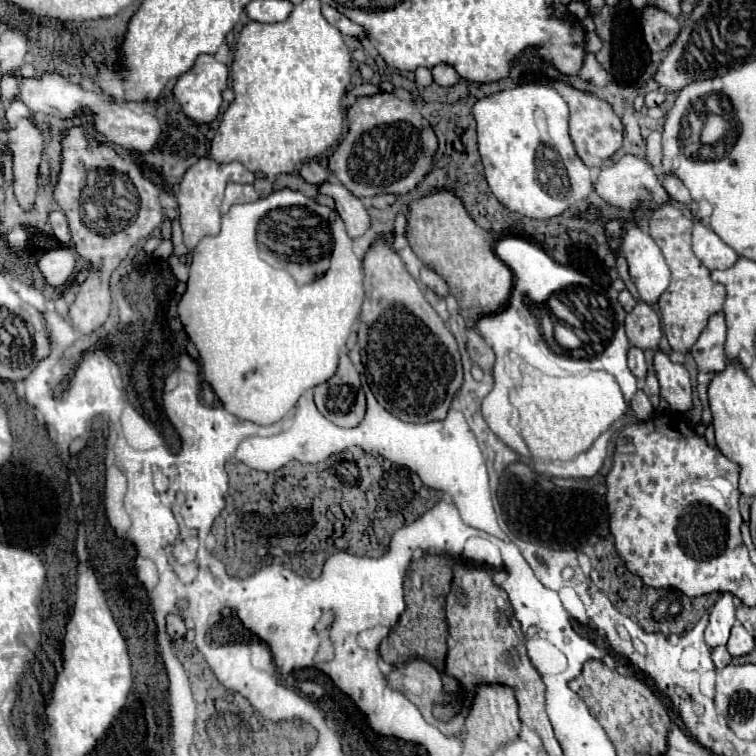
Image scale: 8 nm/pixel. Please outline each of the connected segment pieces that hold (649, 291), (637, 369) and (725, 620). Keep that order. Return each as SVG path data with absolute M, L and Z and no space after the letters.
M632 226L622 240L622 254L628 260L630 276L638 288L640 300L648 304L658 302L660 294L670 284L670 270L658 244L644 228Z
M630 348L628 352L628 368L636 378L646 378L646 358L640 348Z
M720 594L718 602L710 608L710 622L706 628L706 644L710 648L726 644L730 630L736 622L736 606L732 604L732 594Z

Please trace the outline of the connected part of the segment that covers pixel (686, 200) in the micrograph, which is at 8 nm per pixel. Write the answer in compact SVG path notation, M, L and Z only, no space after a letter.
M666 176L666 178L662 180L662 186L666 188L670 200L680 202L680 204L690 204L690 192L688 192L688 188L686 188L678 178Z

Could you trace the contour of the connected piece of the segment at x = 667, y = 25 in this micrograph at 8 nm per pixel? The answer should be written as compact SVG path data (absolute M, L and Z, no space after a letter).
M652 6L644 8L642 26L644 26L644 40L652 52L668 50L680 32L676 18Z

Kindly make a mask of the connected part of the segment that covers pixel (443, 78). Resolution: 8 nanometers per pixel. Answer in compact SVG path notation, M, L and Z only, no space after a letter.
M438 64L438 66L434 66L434 68L432 68L432 76L434 76L434 82L436 82L438 86L454 86L456 82L460 82L458 72L456 72L452 66L448 66L448 64Z

